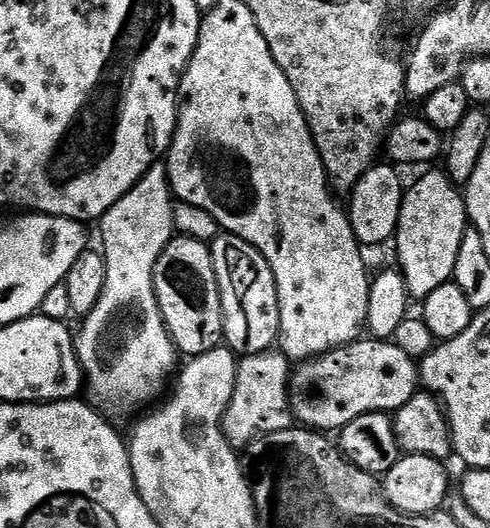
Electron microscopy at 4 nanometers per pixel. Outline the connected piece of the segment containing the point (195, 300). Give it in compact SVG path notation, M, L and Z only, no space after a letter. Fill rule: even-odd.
M181 235L173 237L160 259L156 259L154 286L164 323L179 354L199 357L223 344L222 300L207 242Z

